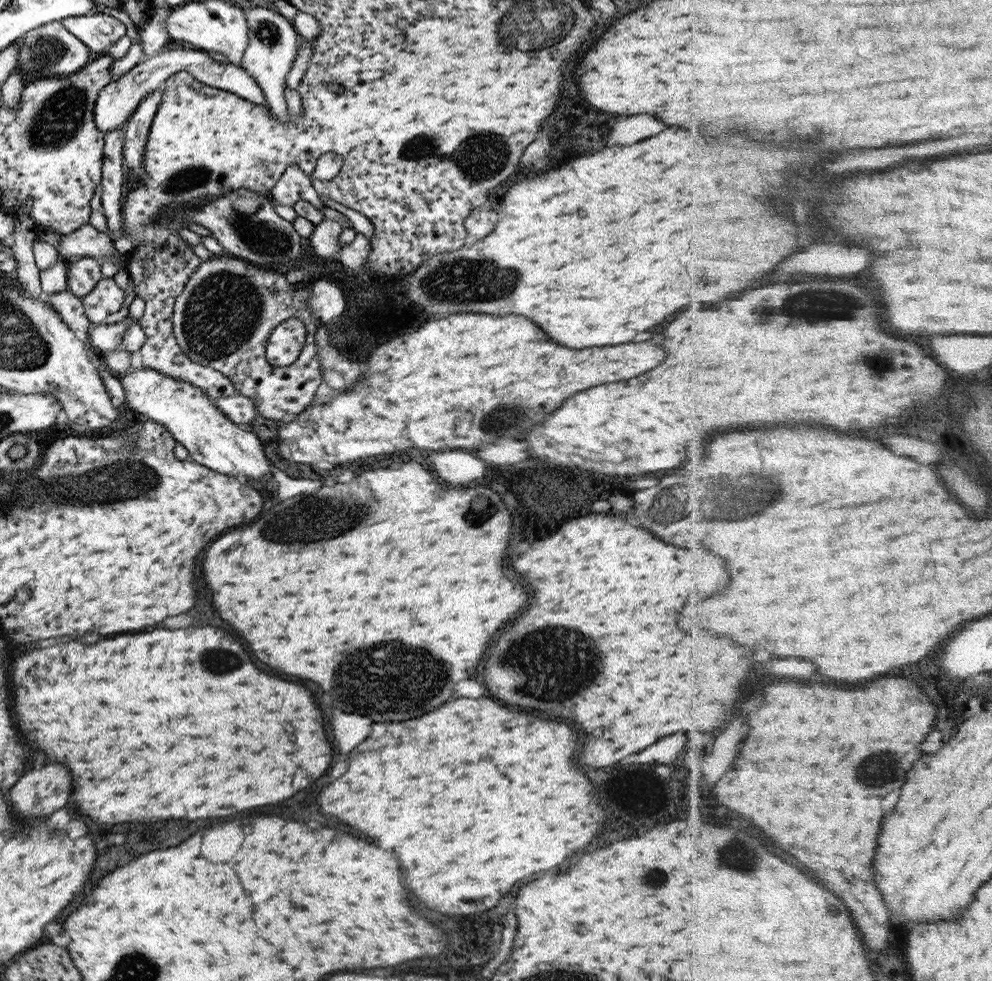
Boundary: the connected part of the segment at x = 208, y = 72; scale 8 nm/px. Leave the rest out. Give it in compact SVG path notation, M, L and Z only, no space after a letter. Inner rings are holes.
M190 47L172 50L162 49L161 52L155 53L153 56L139 60L137 65L125 72L115 82L101 88L93 109L93 123L95 123L97 130L103 133L115 130L122 124L124 126L141 100L155 89L160 89L167 78L179 71L188 72L197 82L201 82L205 86L228 91L254 104L266 104L265 97L257 83L240 66L212 61L206 52L197 51Z

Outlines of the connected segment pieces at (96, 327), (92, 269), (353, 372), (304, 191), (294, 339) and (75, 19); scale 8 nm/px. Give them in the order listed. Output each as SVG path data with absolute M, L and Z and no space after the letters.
M127 313L125 318L115 322L113 324L94 324L83 335L84 342L89 348L90 346L96 352L111 351L122 348L123 333L126 332L126 328L134 324L134 320Z
M78 257L67 262L66 289L73 296L83 298L102 278L99 263L91 257Z
M319 323L314 341L322 372L323 388L337 392L349 390L361 376L361 368L355 362L341 356L334 345L329 343L323 323Z
M295 163L288 164L287 168L282 170L273 188L266 195L275 205L292 206L297 200L305 200L320 212L324 207L313 189L310 177Z
M280 322L270 333L264 348L264 357L271 366L289 366L297 362L302 352L304 335L302 322Z
M104 13L87 16L72 16L60 20L73 36L76 36L93 56L101 56L125 34L121 21Z

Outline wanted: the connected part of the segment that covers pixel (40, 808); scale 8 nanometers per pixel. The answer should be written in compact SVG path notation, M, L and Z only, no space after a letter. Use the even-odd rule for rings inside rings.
M43 762L39 768L25 772L11 786L9 804L21 820L47 816L69 802L69 788L69 770L61 764Z

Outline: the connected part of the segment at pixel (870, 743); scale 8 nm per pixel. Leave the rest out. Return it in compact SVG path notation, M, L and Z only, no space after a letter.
M883 678L861 688L775 684L765 688L765 702L749 716L751 734L743 746L743 758L715 786L721 804L753 818L787 852L813 868L813 876L827 888L833 882L833 892L849 904L871 950L887 946L891 924L891 912L875 884L873 868L885 818L883 798L901 788L907 772L923 758L919 746L933 730L935 720L937 706L917 682L907 678Z

